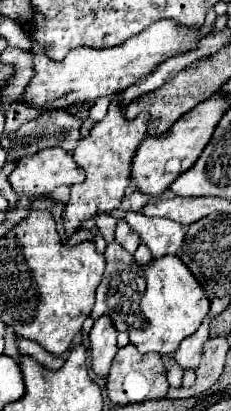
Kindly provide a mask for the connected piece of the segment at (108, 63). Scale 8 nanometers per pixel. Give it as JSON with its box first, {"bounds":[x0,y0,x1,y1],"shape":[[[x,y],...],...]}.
{"bounds":[25,20,205,110],"shape":[[[159,20],[115,48],[101,50],[79,46],[73,48],[61,62],[55,62],[47,56],[35,56],[35,76],[25,90],[25,100],[33,106],[47,106],[51,110],[57,110],[69,104],[93,102],[101,96],[111,96],[113,92],[141,82],[165,60],[197,48],[201,38],[205,38],[201,28],[181,26],[173,20]]]}

